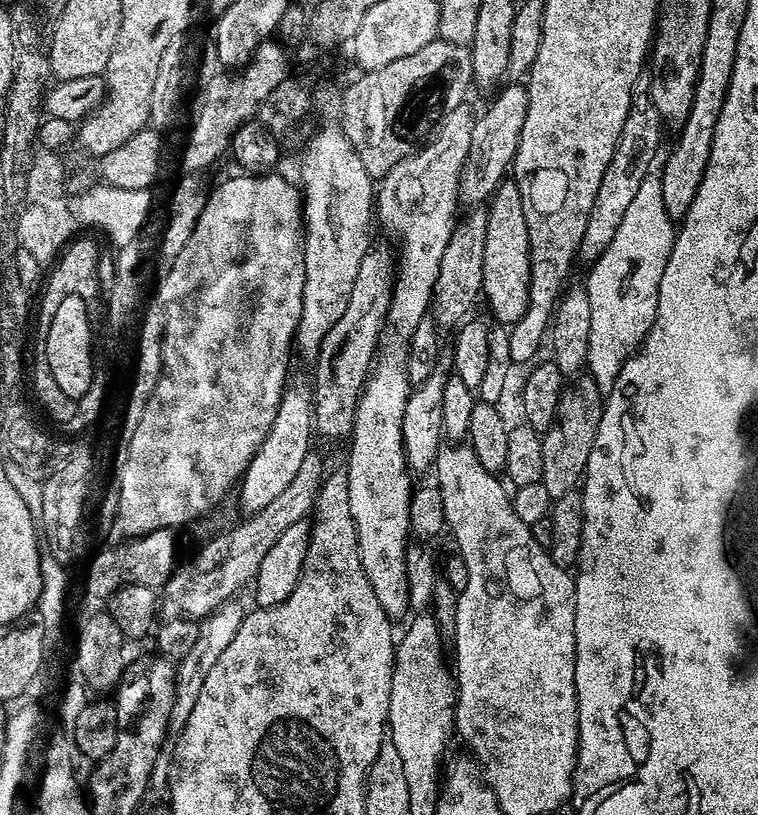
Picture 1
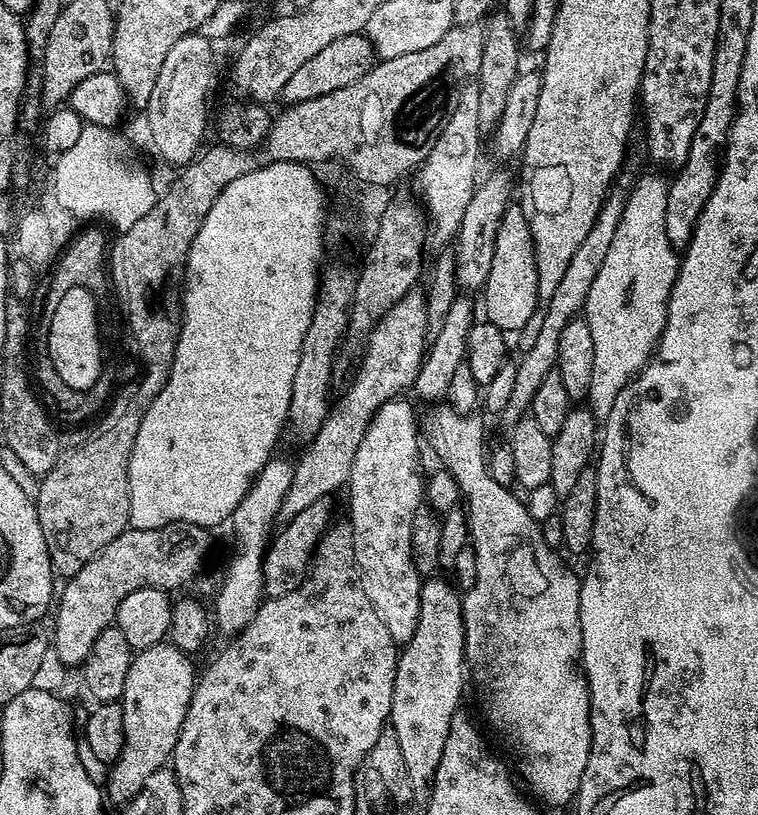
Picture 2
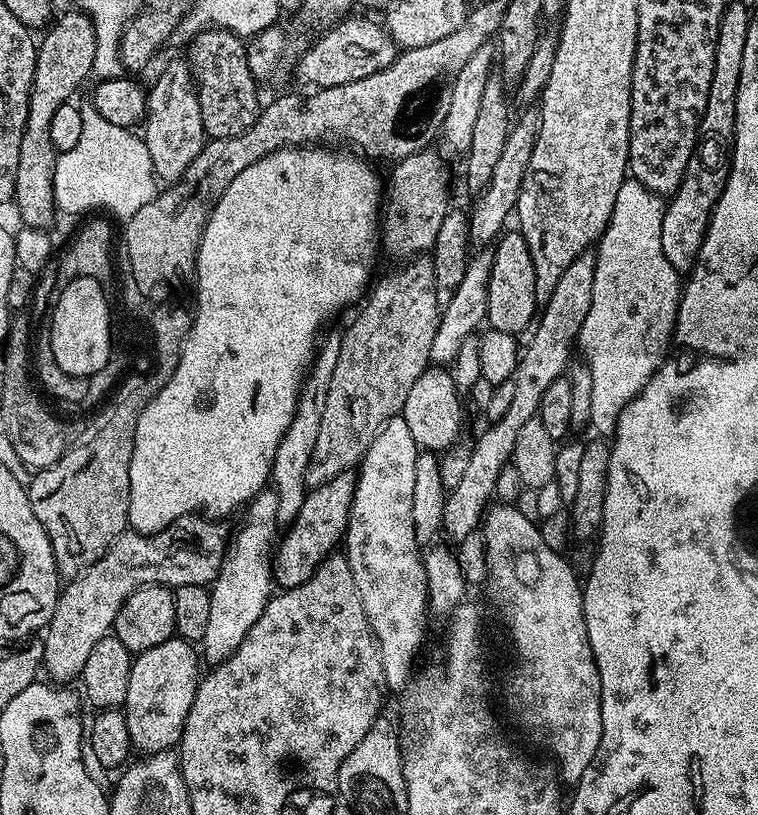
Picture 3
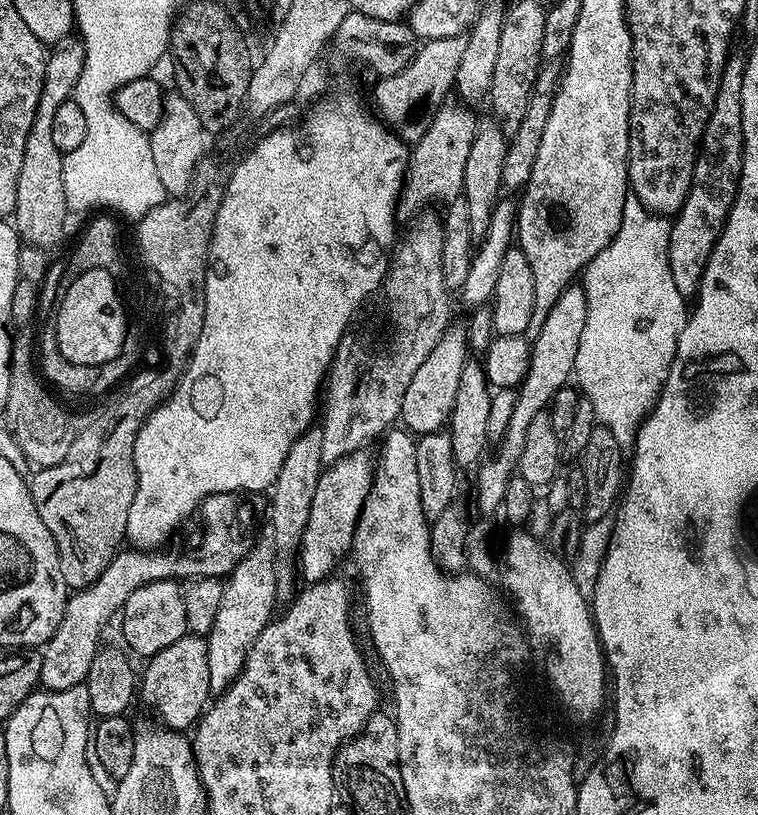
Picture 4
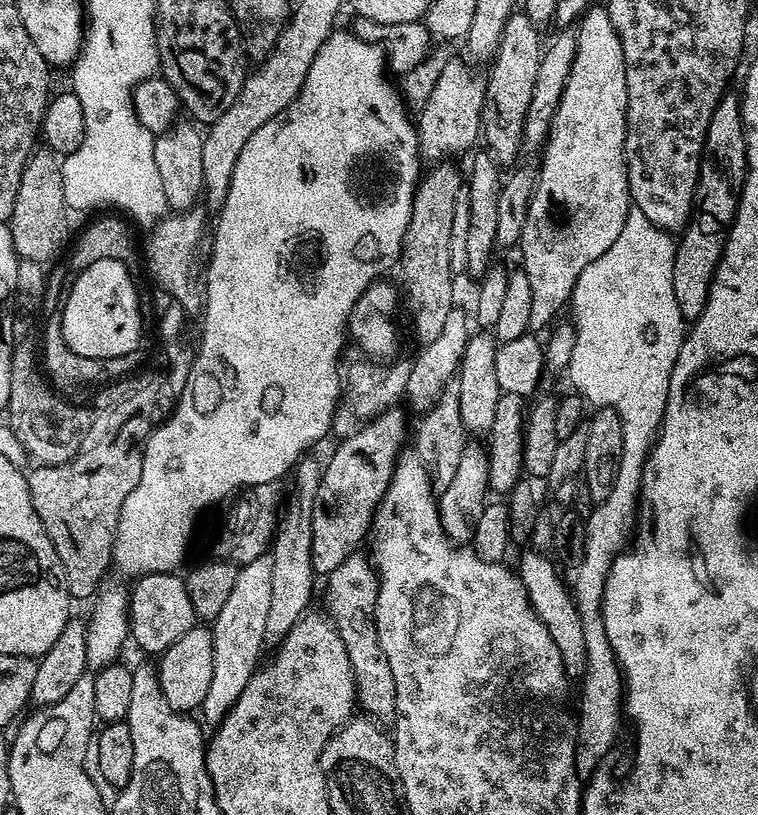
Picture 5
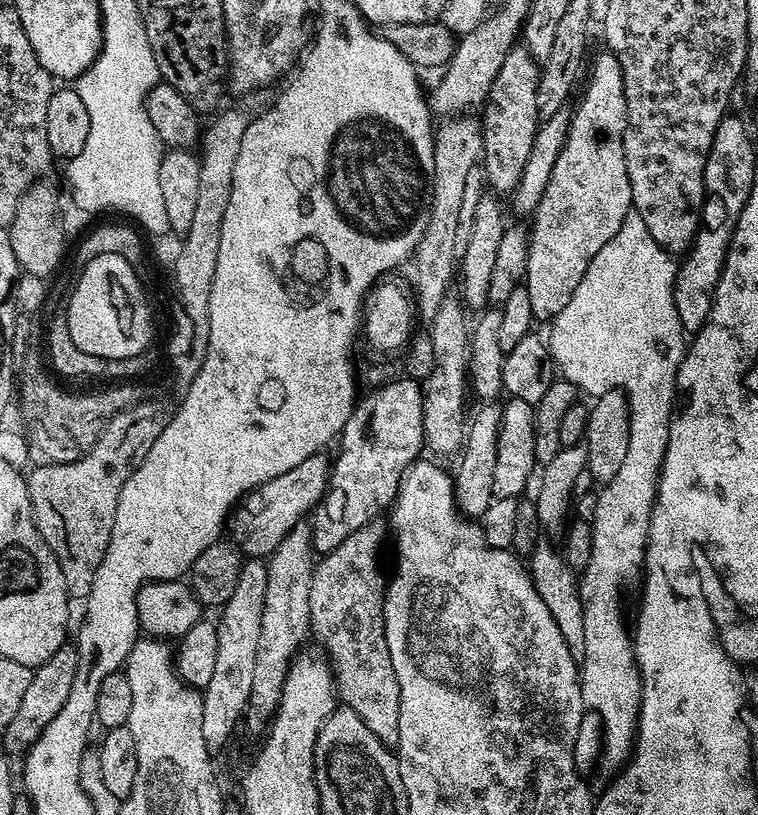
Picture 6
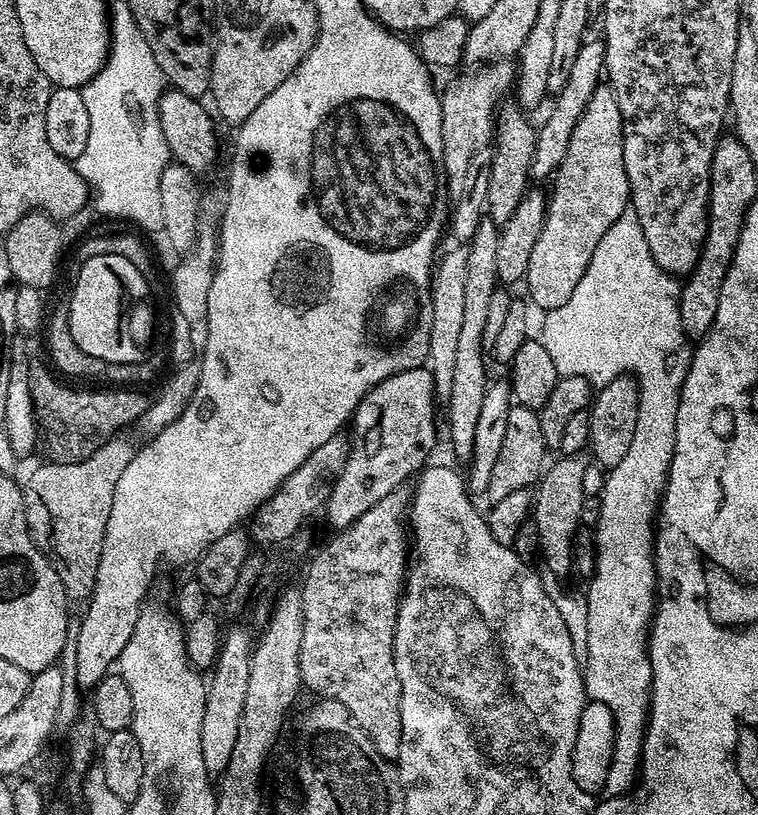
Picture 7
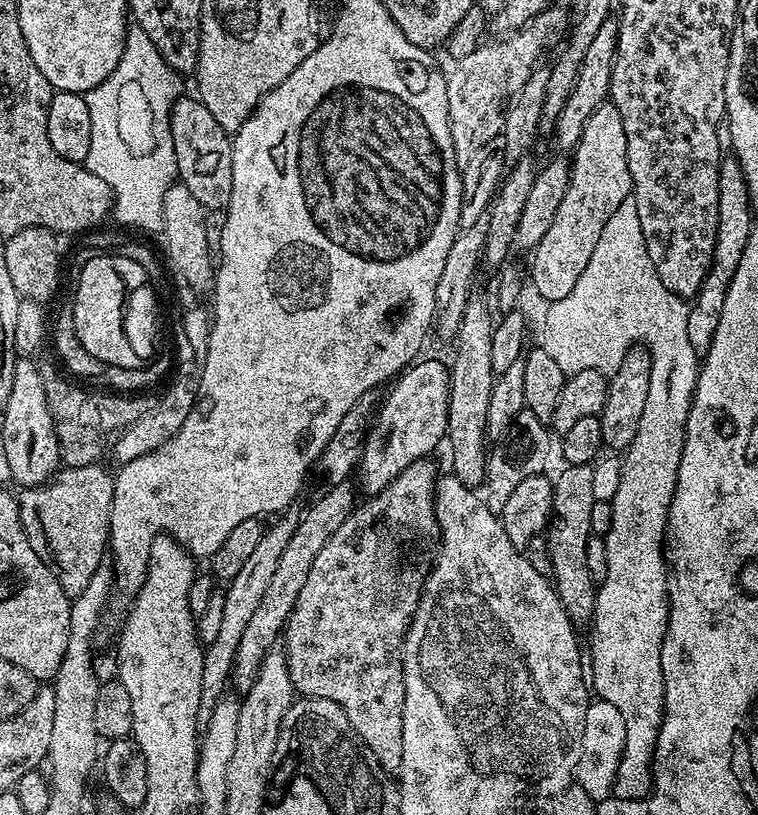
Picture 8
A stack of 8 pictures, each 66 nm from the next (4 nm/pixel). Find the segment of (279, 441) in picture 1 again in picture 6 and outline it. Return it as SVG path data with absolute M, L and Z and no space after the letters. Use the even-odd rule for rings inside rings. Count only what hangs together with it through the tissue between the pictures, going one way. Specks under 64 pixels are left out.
M260 558L245 559L240 567L238 586L234 586L234 594L222 606L224 612L218 619L218 655L214 666L214 674L210 682L202 690L202 738L206 738L209 753L217 754L228 744L228 739L236 732L236 723L248 711L250 685L254 683L254 661L258 650L258 634L262 631L262 602L266 602L266 570L267 563Z

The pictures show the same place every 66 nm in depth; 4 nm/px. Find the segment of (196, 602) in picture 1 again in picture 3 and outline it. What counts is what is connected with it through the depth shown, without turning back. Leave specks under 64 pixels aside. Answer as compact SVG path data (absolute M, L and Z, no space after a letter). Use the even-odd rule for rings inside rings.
M421 254L400 266L397 272L378 280L375 281L376 289L374 284L363 301L364 309L357 314L356 321L348 329L343 329L340 337L338 366L334 366L334 378L326 393L322 426L318 429L318 446L314 448L308 467L309 489L330 482L343 472L352 472L359 465L384 423L397 419L403 413L400 411L409 403L414 382L418 382L418 378L422 378L422 374L430 367L430 346L434 346L434 334L438 334L442 311L438 290L434 290L434 266L431 259Z

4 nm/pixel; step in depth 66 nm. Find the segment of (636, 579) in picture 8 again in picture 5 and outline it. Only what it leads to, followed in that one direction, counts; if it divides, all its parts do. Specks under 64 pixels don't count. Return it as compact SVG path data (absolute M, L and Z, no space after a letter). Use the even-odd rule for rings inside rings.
M635 206L629 207L626 222L622 222L622 234L618 234L614 246L610 246L610 250L606 250L602 258L594 258L594 262L590 262L590 266L582 270L570 301L570 313L572 312L571 319L574 321L576 337L574 350L570 354L570 362L566 369L568 380L576 387L573 389L583 396L593 409L613 408L622 424L622 462L618 466L614 486L610 486L609 496L595 505L593 513L586 520L584 556L580 564L574 568L576 577L572 582L570 580L572 598L576 609L580 611L588 659L584 663L582 673L584 689L580 692L580 712L578 711L576 773L581 778L591 776L597 764L604 759L604 755L613 751L612 743L620 732L624 677L620 671L620 663L616 660L614 650L606 638L600 607L610 566L614 558L625 551L630 540L630 533L638 519L640 479L644 476L644 463L648 461L648 453L652 451L653 443L660 431L660 420L664 416L670 390L670 374L674 370L674 362L678 362L678 354L682 350L682 342L686 335L686 321L684 315L678 310L678 301L674 298L672 285L676 245L677 241L669 233L654 226L654 222L650 222L650 218L642 214L642 210L638 210Z

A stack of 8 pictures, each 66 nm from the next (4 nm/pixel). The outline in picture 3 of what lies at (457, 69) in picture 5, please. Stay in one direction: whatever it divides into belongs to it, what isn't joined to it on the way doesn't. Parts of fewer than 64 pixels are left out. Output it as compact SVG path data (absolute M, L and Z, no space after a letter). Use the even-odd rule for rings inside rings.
M433 150L410 154L410 158L397 160L391 165L392 173L386 176L386 195L382 200L382 248L386 253L407 262L421 254L431 253L442 226L442 218L450 211L448 204L448 168Z

